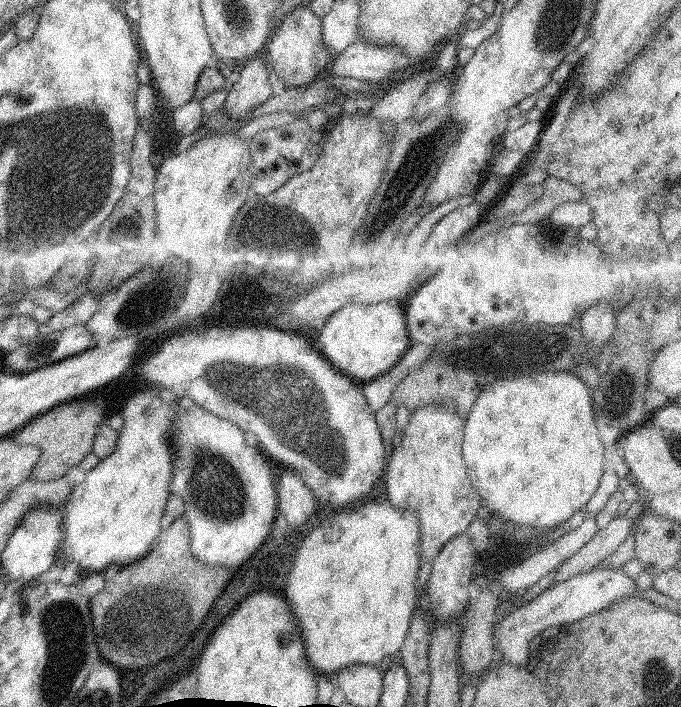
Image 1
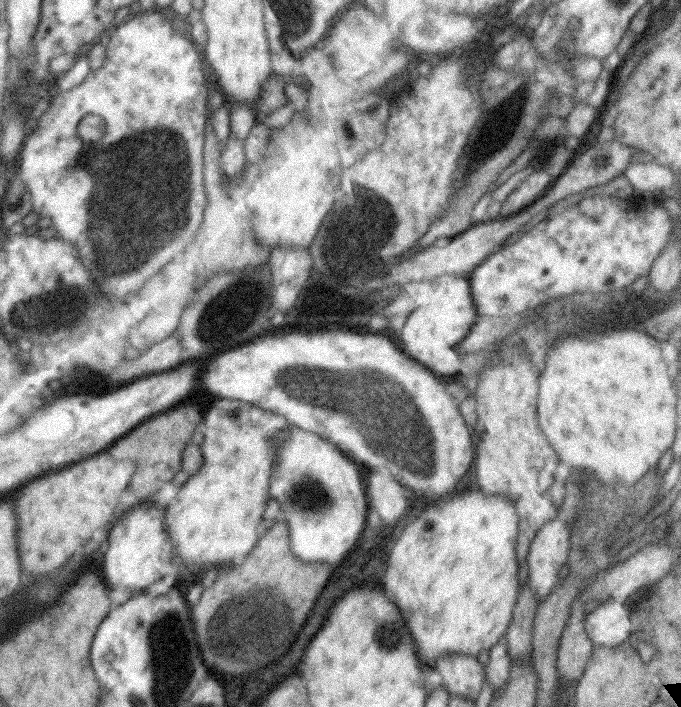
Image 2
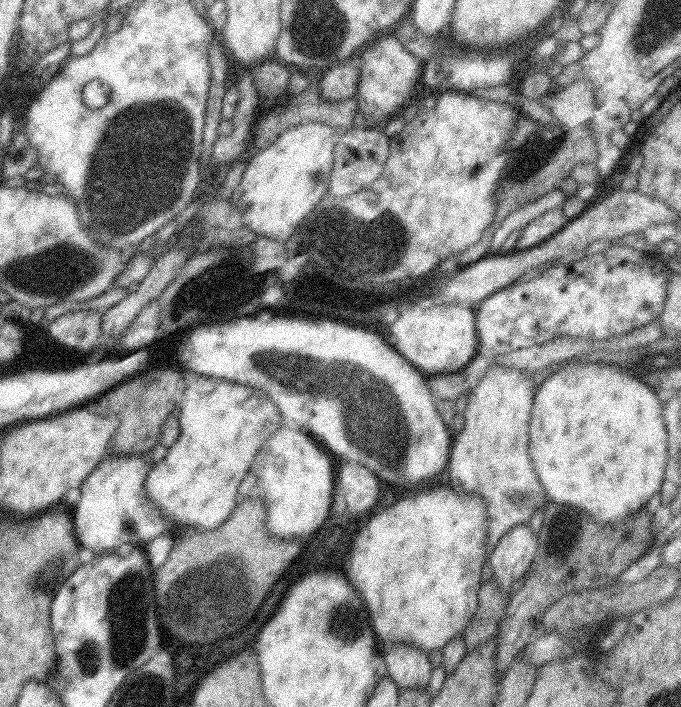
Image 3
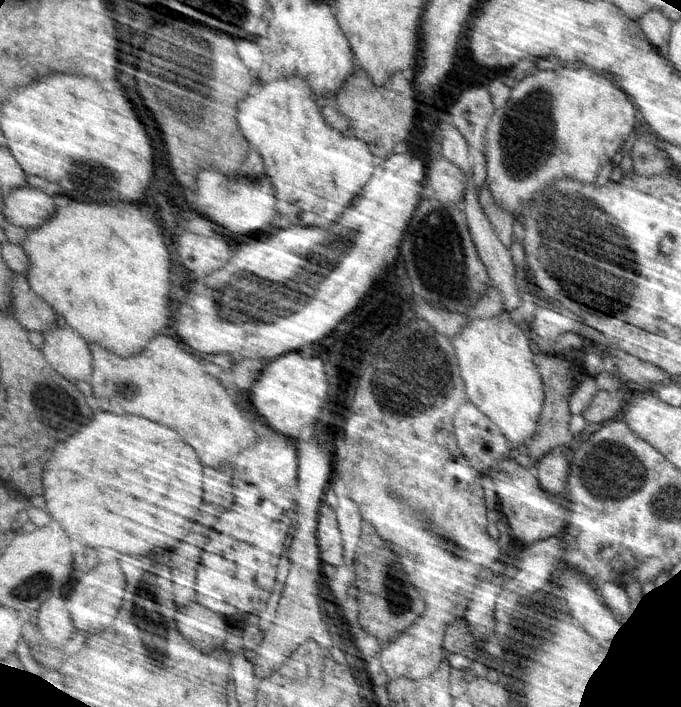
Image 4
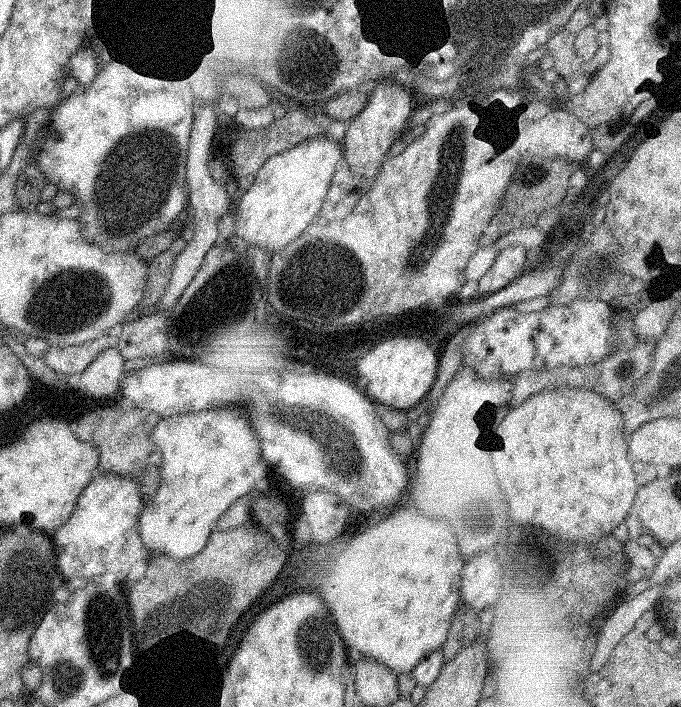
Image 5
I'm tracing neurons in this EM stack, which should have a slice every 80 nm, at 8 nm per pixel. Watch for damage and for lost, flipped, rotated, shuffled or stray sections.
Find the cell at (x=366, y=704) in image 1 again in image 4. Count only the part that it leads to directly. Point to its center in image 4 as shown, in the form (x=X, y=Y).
(x=29, y=209)

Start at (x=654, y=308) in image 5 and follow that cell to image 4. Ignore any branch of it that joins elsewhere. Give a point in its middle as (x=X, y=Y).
(x=207, y=630)

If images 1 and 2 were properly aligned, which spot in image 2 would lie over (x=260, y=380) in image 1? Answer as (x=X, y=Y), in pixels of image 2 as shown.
(x=343, y=387)

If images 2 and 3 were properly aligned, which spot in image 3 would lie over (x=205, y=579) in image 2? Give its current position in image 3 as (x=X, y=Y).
(x=166, y=553)

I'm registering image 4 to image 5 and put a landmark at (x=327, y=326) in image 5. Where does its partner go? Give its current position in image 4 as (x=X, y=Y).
(x=371, y=356)

